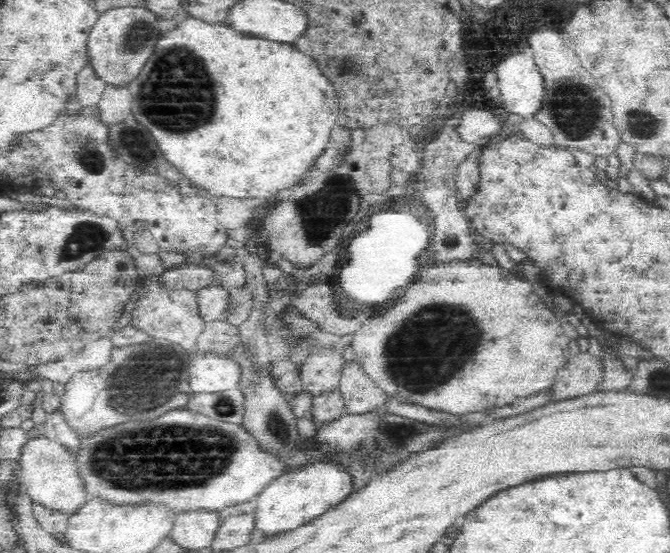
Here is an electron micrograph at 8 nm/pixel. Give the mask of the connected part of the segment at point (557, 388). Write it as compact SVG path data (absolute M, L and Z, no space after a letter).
M580 352L567 360L551 389L554 402L598 391L603 380L603 360L590 352Z

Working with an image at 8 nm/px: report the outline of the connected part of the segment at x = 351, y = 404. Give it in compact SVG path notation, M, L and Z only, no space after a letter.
M345 361L340 372L339 389L348 415L362 415L369 406L386 402L387 394L373 382L356 361Z

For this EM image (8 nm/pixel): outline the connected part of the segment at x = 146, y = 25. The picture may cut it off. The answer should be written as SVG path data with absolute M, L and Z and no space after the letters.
M114 8L101 13L87 36L86 56L93 75L105 86L122 88L138 78L148 62L161 32L156 29L158 20L146 8Z

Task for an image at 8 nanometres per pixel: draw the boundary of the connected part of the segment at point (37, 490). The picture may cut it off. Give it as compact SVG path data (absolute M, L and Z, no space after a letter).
M44 436L25 443L21 449L19 463L22 469L21 479L25 496L32 503L43 506L49 512L65 514L68 517L74 516L92 496L86 490L86 482L84 480L80 482L76 454L68 452L64 446Z

